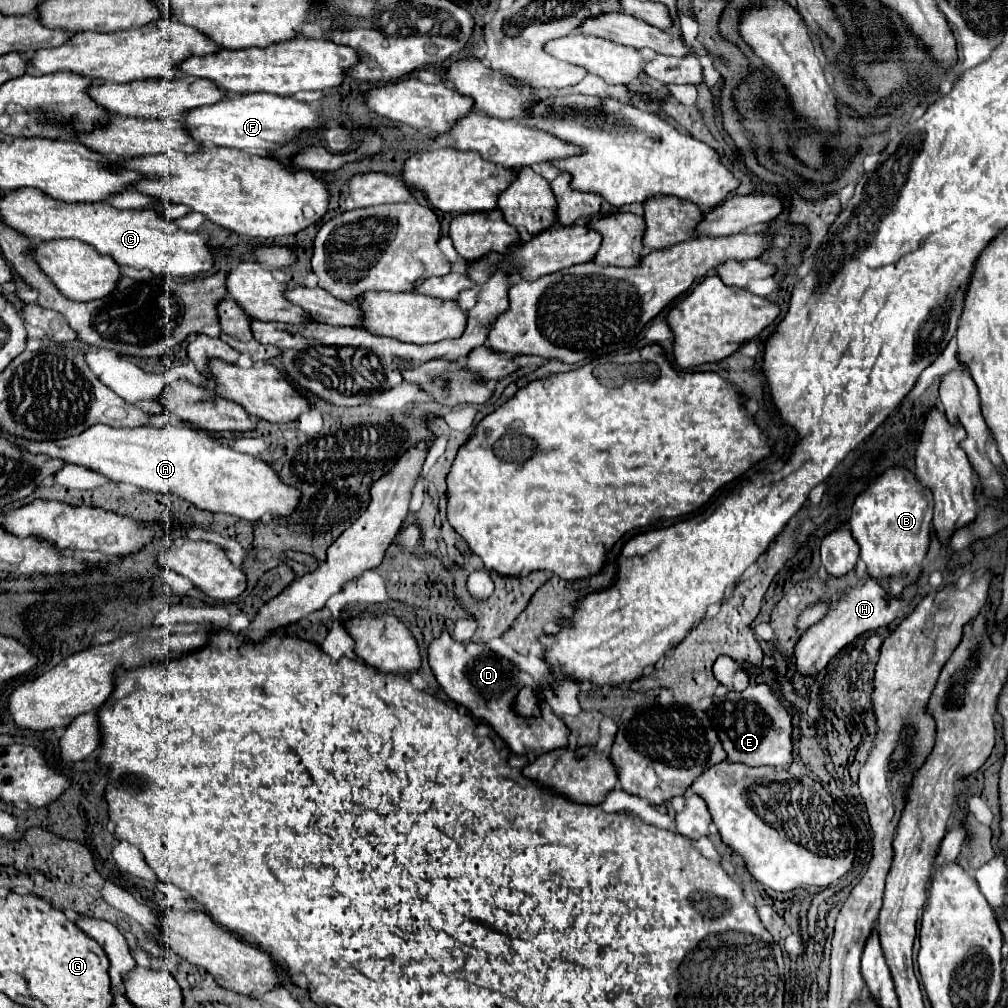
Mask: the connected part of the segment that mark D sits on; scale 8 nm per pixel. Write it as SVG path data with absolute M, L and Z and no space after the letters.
M442 633L436 637L430 647L428 647L428 661L430 667L446 691L446 695L468 707L474 717L484 719L486 723L492 725L492 729L510 745L510 749L518 755L544 755L548 751L560 749L568 745L568 727L560 717L552 713L552 707L542 699L540 701L540 715L538 717L522 717L516 715L514 703L516 695L522 687L532 687L536 689L536 681L520 671L512 661L484 649L482 645L476 643L454 643L450 633Z

